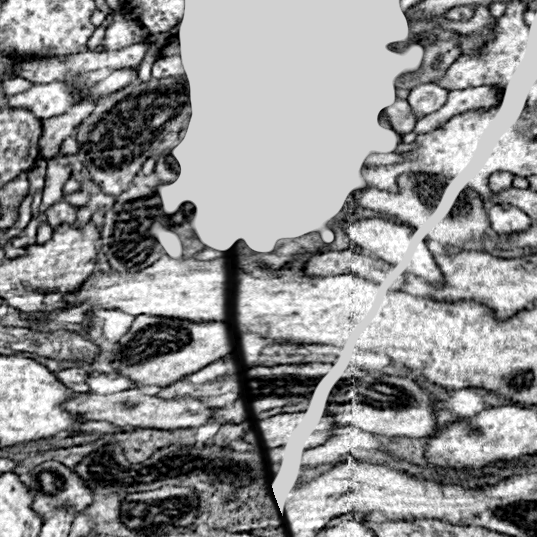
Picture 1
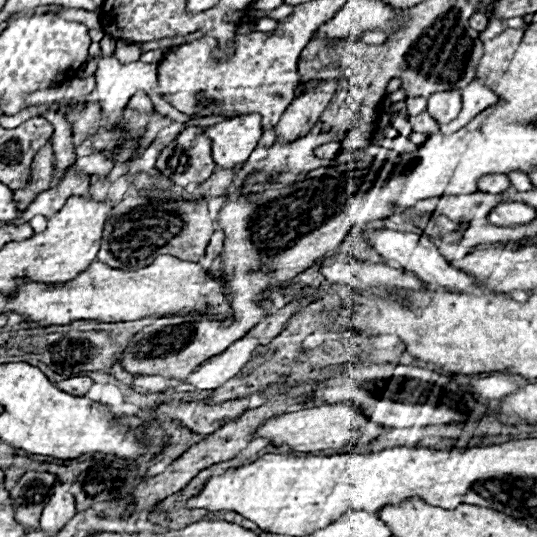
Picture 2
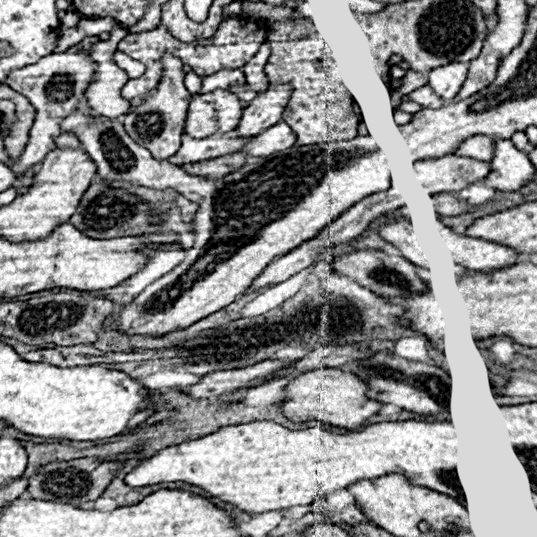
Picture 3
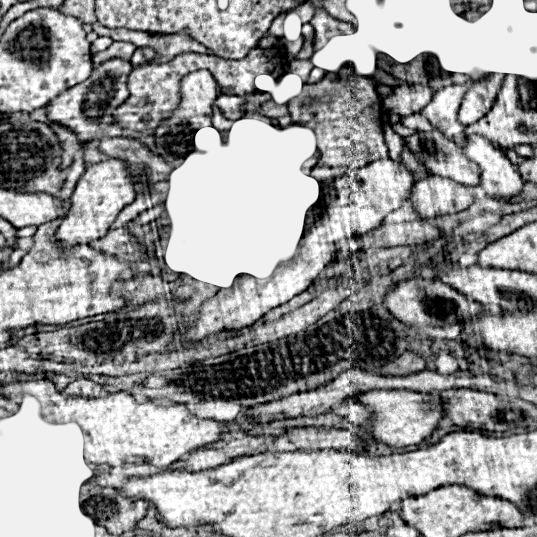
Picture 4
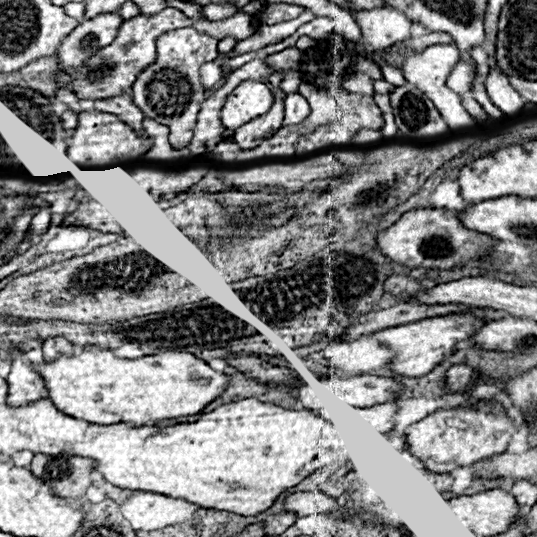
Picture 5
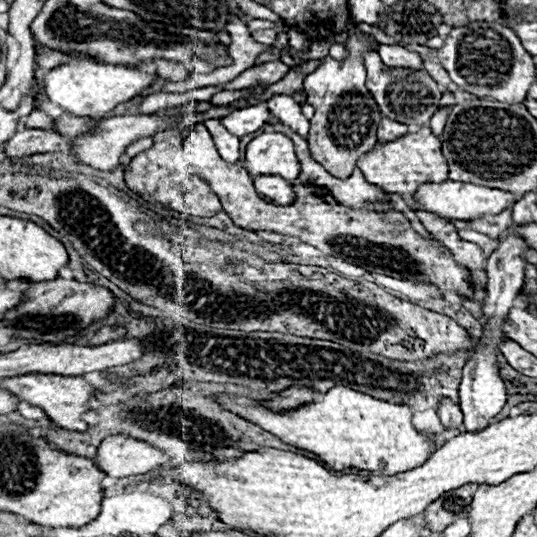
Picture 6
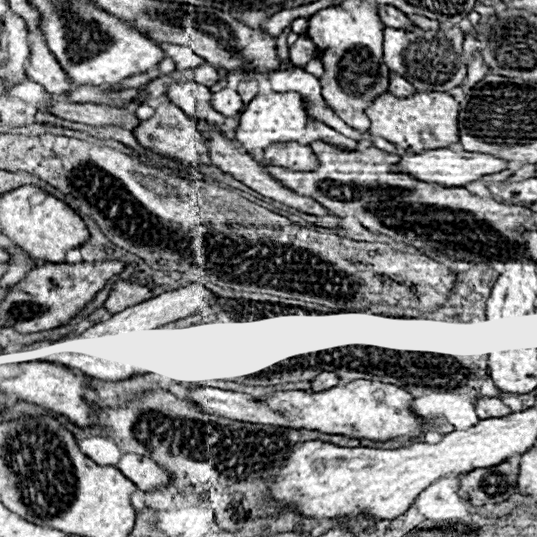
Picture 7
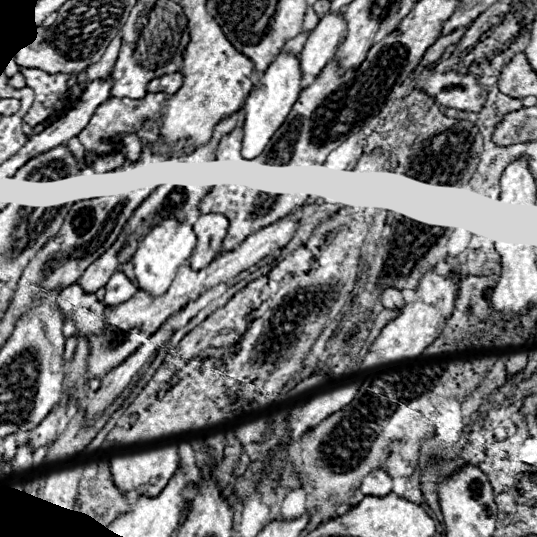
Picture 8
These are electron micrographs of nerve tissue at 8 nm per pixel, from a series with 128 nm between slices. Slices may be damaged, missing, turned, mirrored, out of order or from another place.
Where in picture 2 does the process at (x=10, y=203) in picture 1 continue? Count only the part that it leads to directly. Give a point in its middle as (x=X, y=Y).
(x=42, y=168)

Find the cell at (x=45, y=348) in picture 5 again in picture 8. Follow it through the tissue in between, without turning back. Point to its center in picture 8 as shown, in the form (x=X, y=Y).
(x=526, y=125)

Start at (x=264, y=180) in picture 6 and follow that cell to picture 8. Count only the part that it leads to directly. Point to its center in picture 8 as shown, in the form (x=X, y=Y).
(x=211, y=229)

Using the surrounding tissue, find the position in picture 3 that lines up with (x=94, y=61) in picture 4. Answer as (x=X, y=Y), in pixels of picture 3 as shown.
(x=65, y=34)

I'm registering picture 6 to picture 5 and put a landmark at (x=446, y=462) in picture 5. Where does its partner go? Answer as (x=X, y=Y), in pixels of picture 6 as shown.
(x=70, y=523)

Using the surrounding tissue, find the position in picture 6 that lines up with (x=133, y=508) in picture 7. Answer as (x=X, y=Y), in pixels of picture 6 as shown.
(x=96, y=490)

